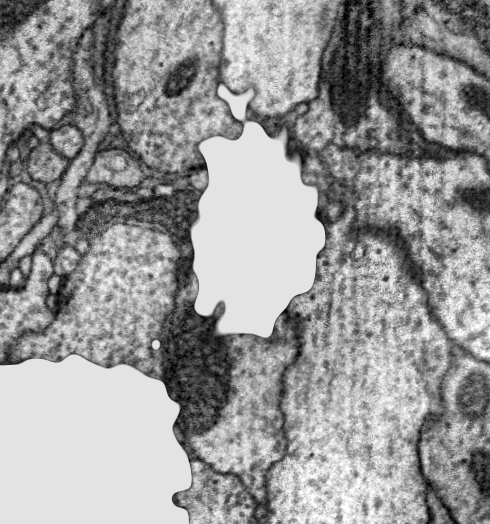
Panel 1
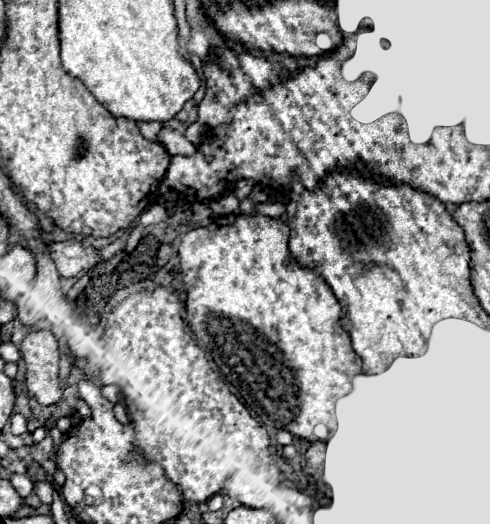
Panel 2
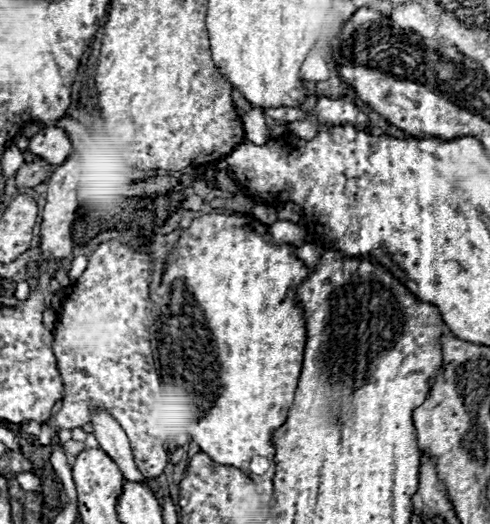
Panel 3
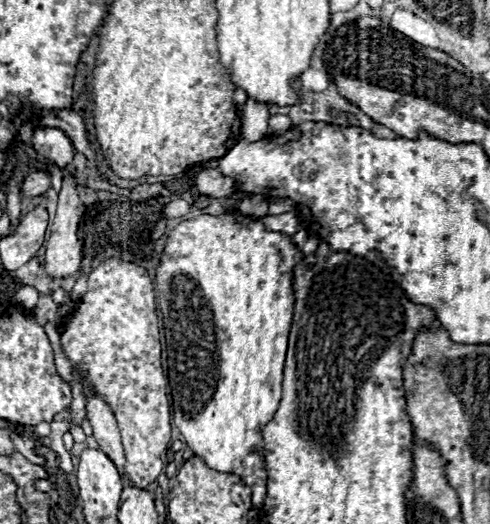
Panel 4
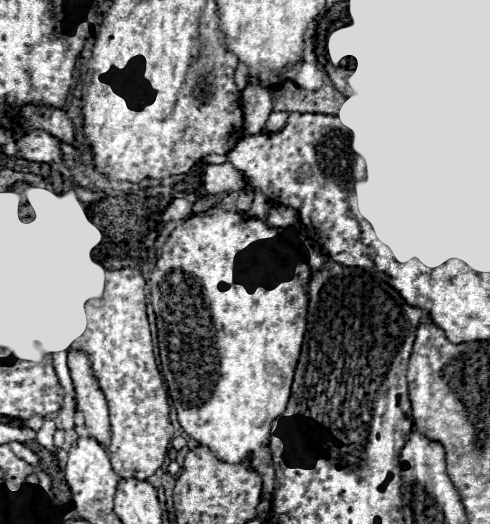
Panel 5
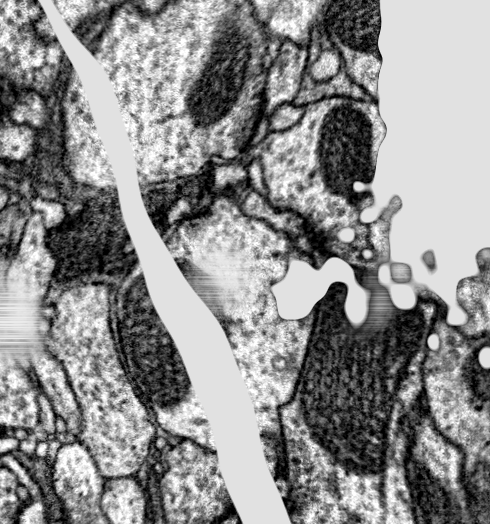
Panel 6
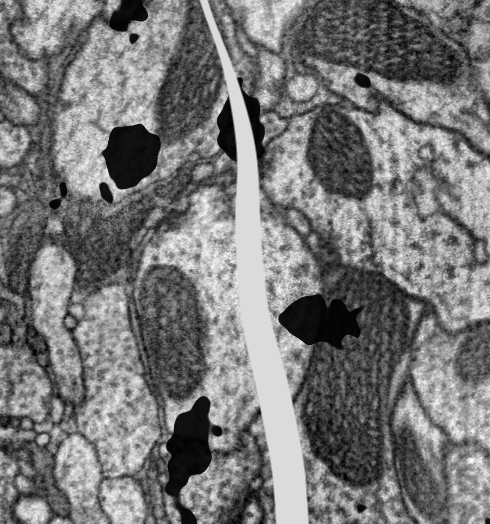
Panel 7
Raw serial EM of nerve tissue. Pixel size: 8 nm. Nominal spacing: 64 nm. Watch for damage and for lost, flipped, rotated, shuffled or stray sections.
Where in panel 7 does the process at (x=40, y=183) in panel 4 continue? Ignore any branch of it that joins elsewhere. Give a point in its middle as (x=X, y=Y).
(x=2, y=200)

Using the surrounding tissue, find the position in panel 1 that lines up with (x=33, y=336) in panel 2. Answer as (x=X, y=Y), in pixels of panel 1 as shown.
(x=26, y=194)

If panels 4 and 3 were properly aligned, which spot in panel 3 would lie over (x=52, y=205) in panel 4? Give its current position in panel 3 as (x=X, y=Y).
(x=40, y=201)

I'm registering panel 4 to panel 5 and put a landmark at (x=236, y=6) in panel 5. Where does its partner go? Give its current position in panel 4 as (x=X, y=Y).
(x=238, y=16)

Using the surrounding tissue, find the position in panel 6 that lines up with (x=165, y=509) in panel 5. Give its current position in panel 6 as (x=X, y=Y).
(x=151, y=505)

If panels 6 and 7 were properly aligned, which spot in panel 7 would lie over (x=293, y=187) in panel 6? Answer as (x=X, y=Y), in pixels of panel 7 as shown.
(x=292, y=184)

